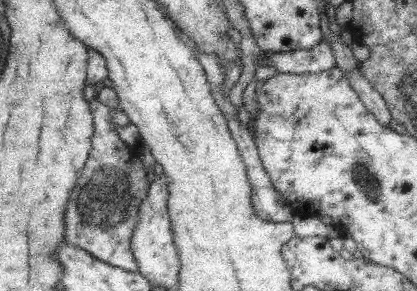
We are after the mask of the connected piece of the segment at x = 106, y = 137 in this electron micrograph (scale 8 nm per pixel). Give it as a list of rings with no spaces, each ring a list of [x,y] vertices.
[[[94,98],[89,109],[96,115],[93,118],[93,125],[96,126],[93,132],[92,152],[89,154],[87,162],[84,164],[80,179],[77,180],[76,187],[69,195],[68,206],[65,210],[66,237],[65,244],[72,245],[74,248],[81,248],[91,254],[96,260],[113,265],[115,268],[126,269],[129,272],[137,272],[136,260],[132,256],[131,239],[136,228],[137,216],[140,212],[140,205],[144,202],[147,195],[147,174],[141,166],[141,160],[135,158],[138,151],[137,146],[127,146],[125,142],[119,140],[115,130],[111,127],[112,121],[120,127],[130,124],[128,116],[119,107],[109,109]]]

